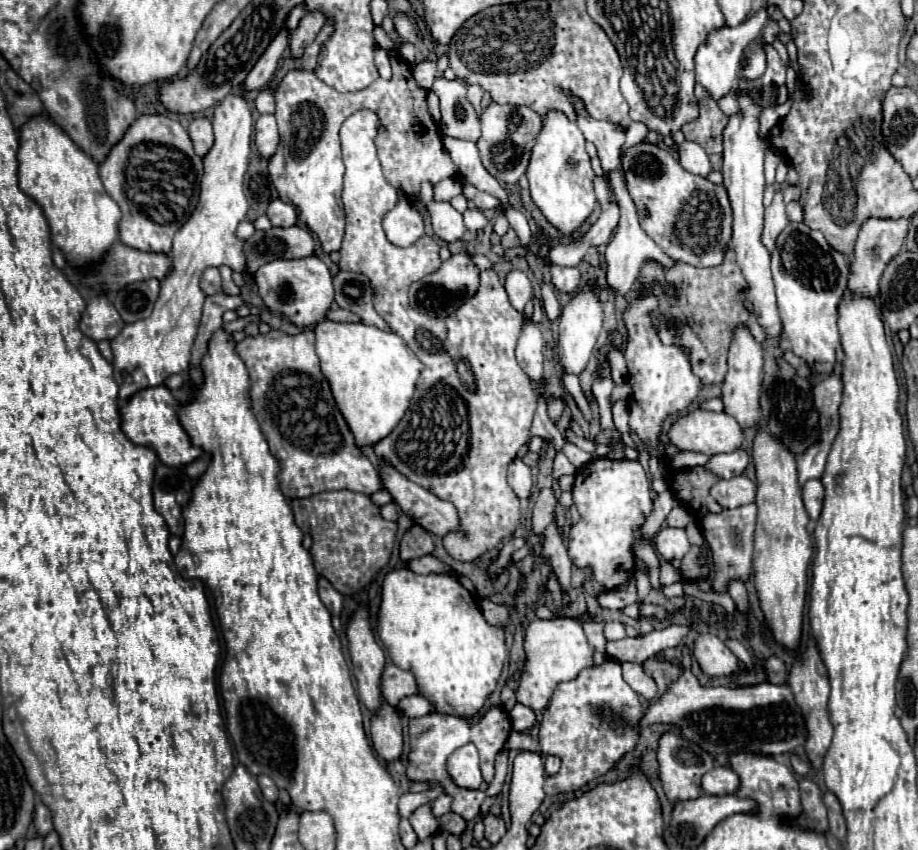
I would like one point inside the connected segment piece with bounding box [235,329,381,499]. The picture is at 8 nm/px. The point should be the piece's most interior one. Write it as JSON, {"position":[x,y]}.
{"position":[291,399]}

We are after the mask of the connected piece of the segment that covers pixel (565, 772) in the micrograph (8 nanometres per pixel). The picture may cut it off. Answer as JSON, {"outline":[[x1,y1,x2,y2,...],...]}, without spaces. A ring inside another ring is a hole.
{"outline":[[607,659,599,667,583,669,573,681,559,683,539,723,539,737,531,751,561,757,561,769,545,783,545,793,555,795,579,789,613,765,637,745,637,723,643,715,637,693,623,681,621,663]]}

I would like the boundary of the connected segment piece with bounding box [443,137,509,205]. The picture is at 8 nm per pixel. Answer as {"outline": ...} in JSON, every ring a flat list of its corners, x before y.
{"outline":[[443,137,445,149,449,149,453,163,459,169,459,179,463,183,469,183,477,187,479,191,485,191,493,197,497,197,503,205,509,203,509,193,507,190,481,165,479,161,479,151,473,141,461,141,453,137]]}

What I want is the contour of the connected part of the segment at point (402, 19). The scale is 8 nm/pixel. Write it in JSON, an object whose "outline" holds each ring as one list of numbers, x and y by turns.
{"outline":[[395,15,393,21,395,21,395,33,391,33,391,37,395,39,395,43,401,43,401,41,413,43,415,41,415,23,405,15]]}

